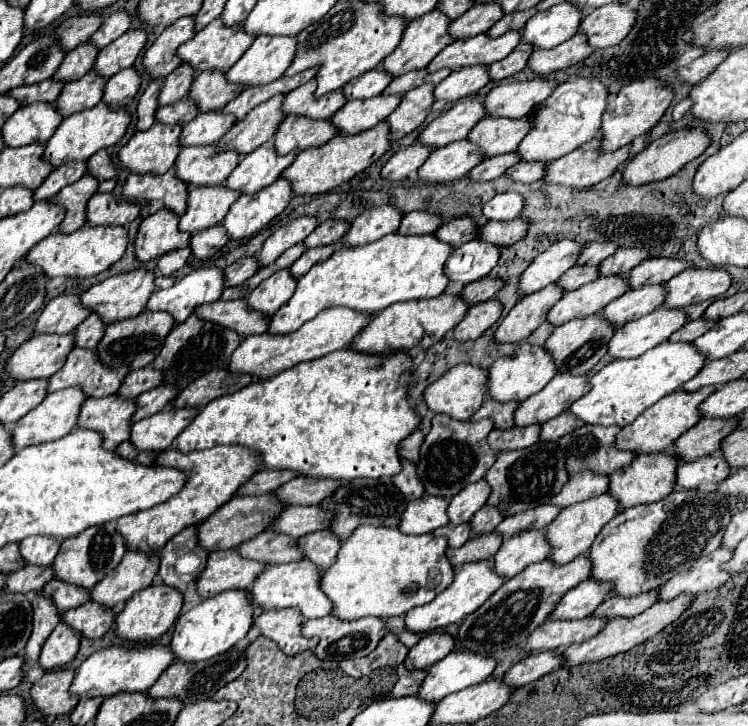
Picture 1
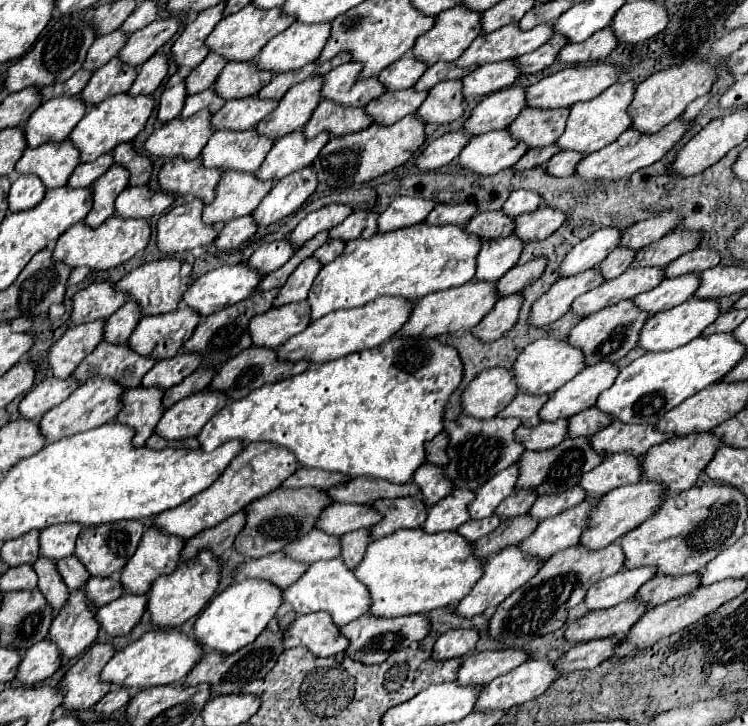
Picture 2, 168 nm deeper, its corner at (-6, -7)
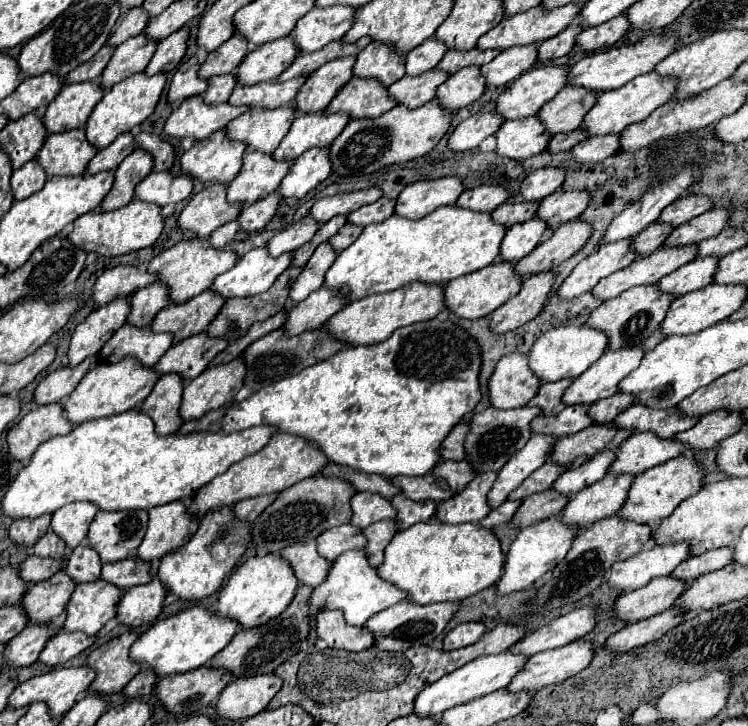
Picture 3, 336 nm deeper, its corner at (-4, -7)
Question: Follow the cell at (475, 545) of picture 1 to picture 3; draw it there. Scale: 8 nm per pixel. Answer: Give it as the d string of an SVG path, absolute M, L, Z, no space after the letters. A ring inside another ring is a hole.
M547 488L547 492L539 492L539 494L525 498L521 508L513 516L511 524L525 528L525 526L535 524L539 520L551 518L551 516L559 514L567 502L569 502L567 496L561 496L561 492L553 492L553 488Z

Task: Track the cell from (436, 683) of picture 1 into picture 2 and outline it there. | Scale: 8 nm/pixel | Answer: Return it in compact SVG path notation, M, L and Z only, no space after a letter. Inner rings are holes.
M495 650L495 652L479 652L473 656L465 656L463 664L459 666L457 684L487 684L519 664L527 660L527 654L523 650Z

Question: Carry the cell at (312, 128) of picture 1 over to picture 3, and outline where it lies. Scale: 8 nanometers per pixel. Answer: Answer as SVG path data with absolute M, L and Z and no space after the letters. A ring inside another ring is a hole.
M351 78L327 106L329 112L347 112L351 118L377 118L397 106L383 84L377 80Z

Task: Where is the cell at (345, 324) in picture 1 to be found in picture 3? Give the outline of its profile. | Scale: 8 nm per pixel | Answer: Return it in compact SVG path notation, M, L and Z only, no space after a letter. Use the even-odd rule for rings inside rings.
M409 284L409 288L399 288L397 292L385 292L385 296L369 296L369 300L357 300L357 304L345 306L335 314L327 326L333 336L347 340L353 346L377 344L391 336L393 330L409 326L413 322L423 322L435 318L445 310L445 286L441 284Z

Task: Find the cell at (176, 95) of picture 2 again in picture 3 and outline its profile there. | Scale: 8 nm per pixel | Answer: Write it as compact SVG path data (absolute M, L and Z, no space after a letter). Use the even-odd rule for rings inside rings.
M193 56L193 58L189 58L187 62L183 62L177 68L177 72L175 72L173 80L171 80L167 100L173 104L175 100L185 100L185 98L203 94L207 90L207 86L209 86L209 80L199 76L199 62Z

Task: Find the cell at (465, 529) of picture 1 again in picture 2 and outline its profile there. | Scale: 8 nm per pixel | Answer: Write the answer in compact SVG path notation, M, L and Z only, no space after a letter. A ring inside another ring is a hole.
M489 516L489 518L483 518L483 520L467 520L459 532L463 534L465 540L469 540L469 544L477 542L479 538L487 536L489 532L493 532L497 526L501 524L501 520L497 516Z

